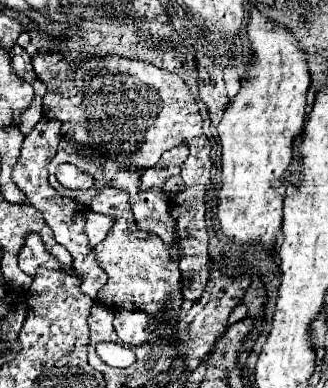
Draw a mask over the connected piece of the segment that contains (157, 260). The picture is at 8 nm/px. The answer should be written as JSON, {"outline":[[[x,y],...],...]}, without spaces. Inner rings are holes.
{"outline":[[[103,187],[101,191],[97,191],[95,199],[91,201],[91,209],[95,213],[115,217],[115,225],[111,227],[111,233],[107,233],[107,237],[93,249],[95,259],[109,275],[107,283],[97,293],[95,303],[109,307],[113,311],[119,311],[119,309],[143,311],[153,317],[167,315],[167,313],[179,315],[183,309],[181,275],[179,275],[177,261],[171,257],[171,245],[153,233],[141,231],[135,225],[127,191]],[[149,237],[153,237],[153,243],[145,243]]]}

